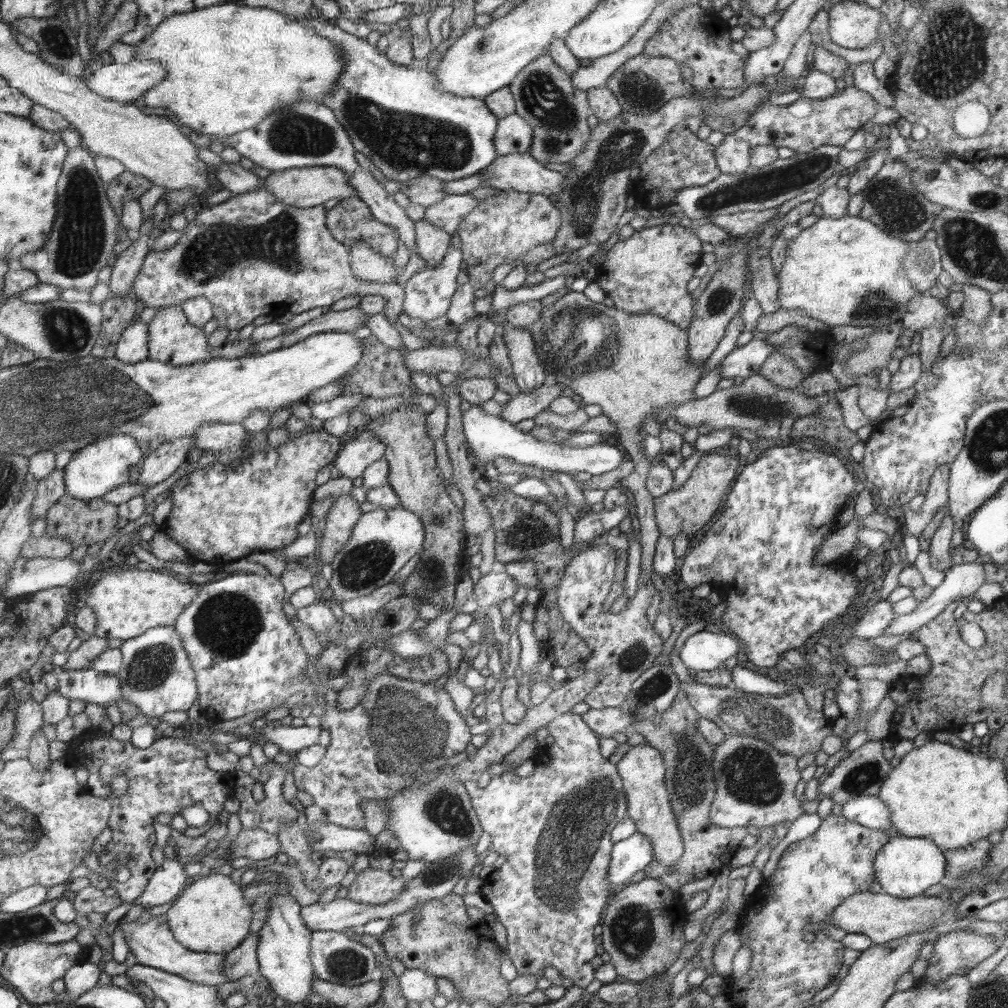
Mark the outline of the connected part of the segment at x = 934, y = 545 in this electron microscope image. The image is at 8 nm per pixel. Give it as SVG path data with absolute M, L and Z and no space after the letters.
M947 512L935 535L931 538L931 547L928 548L931 566L945 573L955 564L951 554L954 523L952 515Z

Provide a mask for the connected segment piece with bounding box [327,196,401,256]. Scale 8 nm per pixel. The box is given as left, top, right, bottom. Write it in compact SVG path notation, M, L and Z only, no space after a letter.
M359 196L342 199L335 208L328 209L327 225L349 249L353 244L367 242L375 252L392 256L401 243L397 231L376 220L370 206Z

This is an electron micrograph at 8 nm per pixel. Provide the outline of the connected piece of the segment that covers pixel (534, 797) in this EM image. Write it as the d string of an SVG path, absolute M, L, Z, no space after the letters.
M570 711L547 725L548 732L556 740L551 746L546 746L543 756L536 763L536 768L532 776L521 778L512 773L503 773L500 776L493 776L492 781L484 788L477 786L477 782L468 780L467 791L471 793L471 800L474 802L476 812L479 813L482 827L491 835L491 850L506 856L506 861L500 868L495 868L488 875L482 884L479 893L490 903L494 909L498 920L505 926L508 936L508 952L510 960L517 968L520 976L536 976L537 979L543 977L543 969L546 966L552 966L561 973L561 977L571 986L586 988L588 984L594 981L594 968L590 966L590 960L596 956L596 936L594 936L594 926L600 922L602 908L606 904L608 891L610 891L610 882L608 882L608 870L611 866L611 854L614 850L615 842L611 840L611 833L615 827L627 817L627 793L624 792L623 778L619 776L618 765L612 764L601 754L599 737L586 725L582 715Z

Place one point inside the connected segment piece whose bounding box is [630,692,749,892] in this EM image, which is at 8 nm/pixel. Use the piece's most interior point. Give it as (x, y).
(687, 756)

